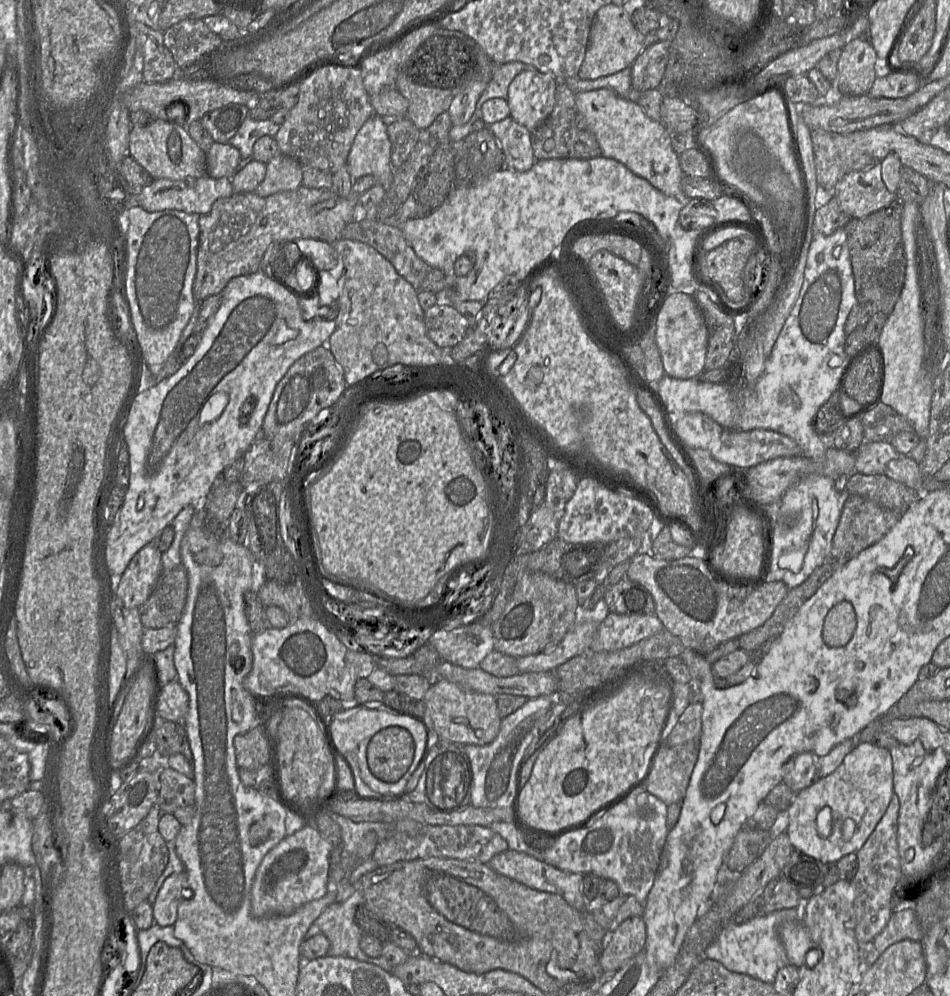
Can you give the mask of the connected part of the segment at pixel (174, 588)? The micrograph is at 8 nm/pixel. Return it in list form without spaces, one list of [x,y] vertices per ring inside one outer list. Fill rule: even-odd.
[[[183,565],[162,571],[148,600],[139,608],[145,629],[175,626],[180,620],[187,598],[188,577]]]

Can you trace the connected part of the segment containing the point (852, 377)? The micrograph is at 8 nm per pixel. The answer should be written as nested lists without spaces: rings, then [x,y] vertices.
[[[869,344],[851,359],[842,378],[841,391],[868,408],[879,401],[883,381],[883,355],[877,344]]]

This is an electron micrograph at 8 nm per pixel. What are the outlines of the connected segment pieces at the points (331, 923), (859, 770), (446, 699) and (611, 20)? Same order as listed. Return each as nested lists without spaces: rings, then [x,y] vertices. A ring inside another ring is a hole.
[[[355,891],[344,902],[328,906],[312,923],[303,941],[317,934],[323,934],[330,942],[329,956],[344,956],[375,964],[392,973],[395,966],[383,955],[370,957],[360,948],[364,931],[355,922],[357,907],[364,904],[361,891]]]
[[[859,742],[831,774],[795,794],[786,810],[786,834],[795,849],[823,862],[836,863],[864,845],[884,815],[893,794],[893,765],[889,749],[872,742]]]
[[[434,679],[423,697],[434,739],[443,739],[458,745],[487,745],[496,738],[502,719],[498,713],[496,697],[468,691],[445,680]]]
[[[608,3],[602,6],[591,25],[585,58],[578,72],[581,79],[597,79],[631,68],[641,51],[647,46],[647,37],[639,32],[622,6]]]

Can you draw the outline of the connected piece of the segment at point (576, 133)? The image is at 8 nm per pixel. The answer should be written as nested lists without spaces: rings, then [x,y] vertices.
[[[558,83],[556,103],[550,116],[531,130],[531,144],[537,160],[557,158],[589,159],[601,155],[600,145],[593,133],[583,127],[576,107],[576,95],[564,84]]]

